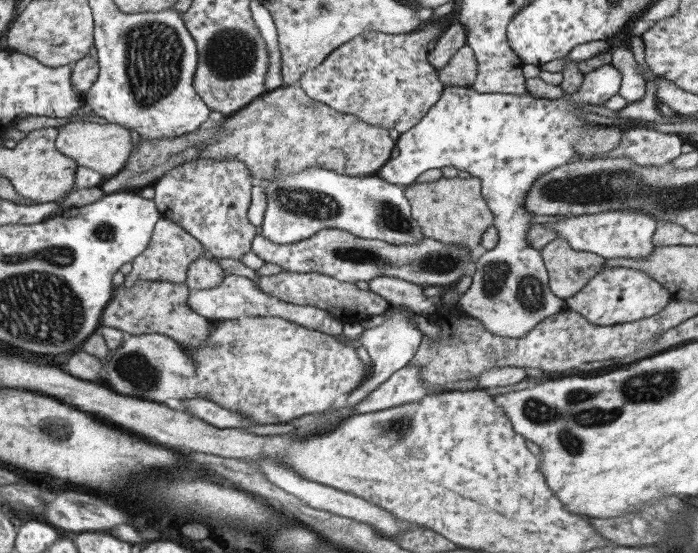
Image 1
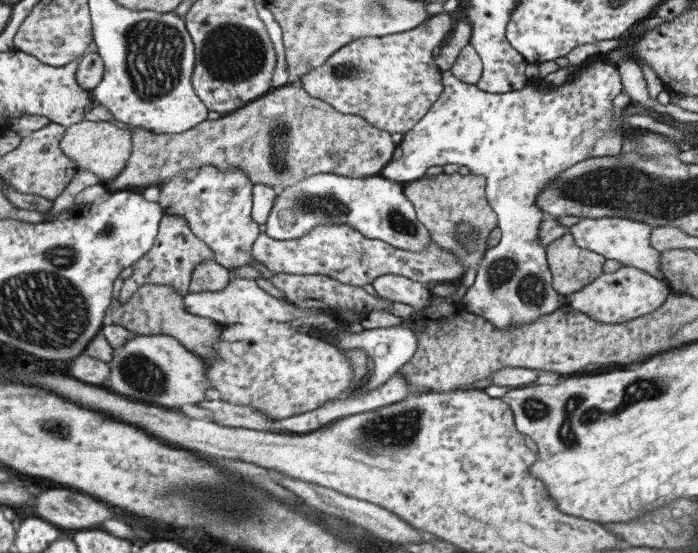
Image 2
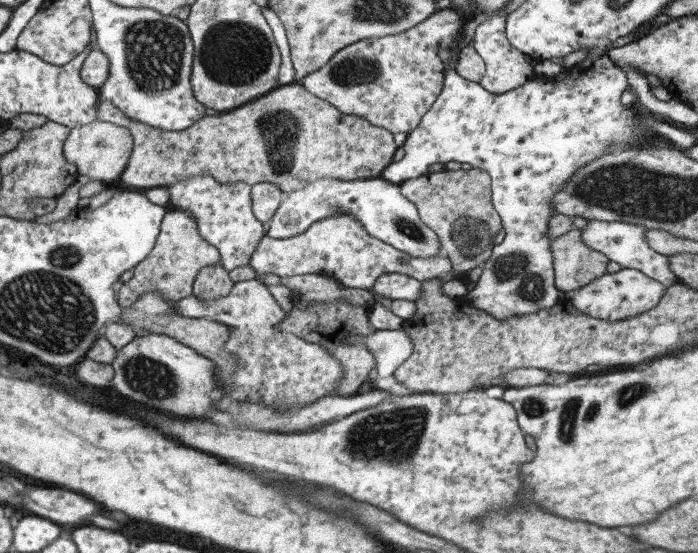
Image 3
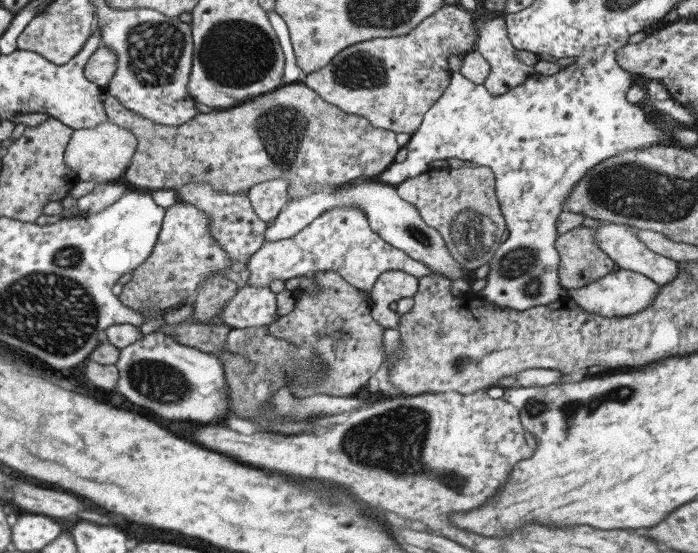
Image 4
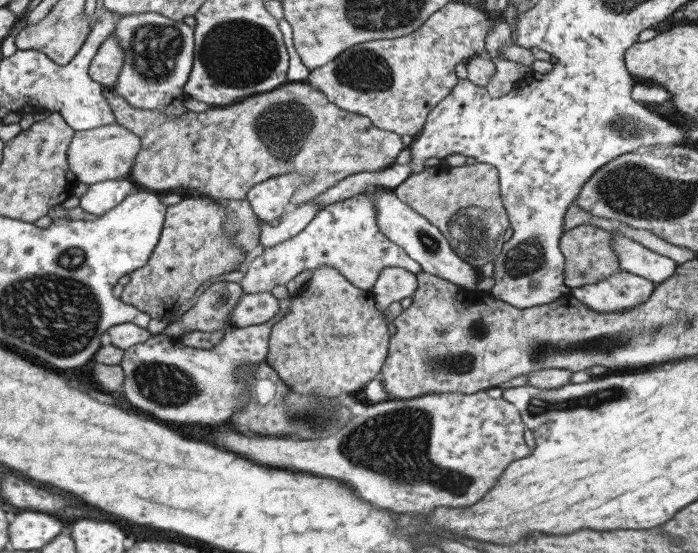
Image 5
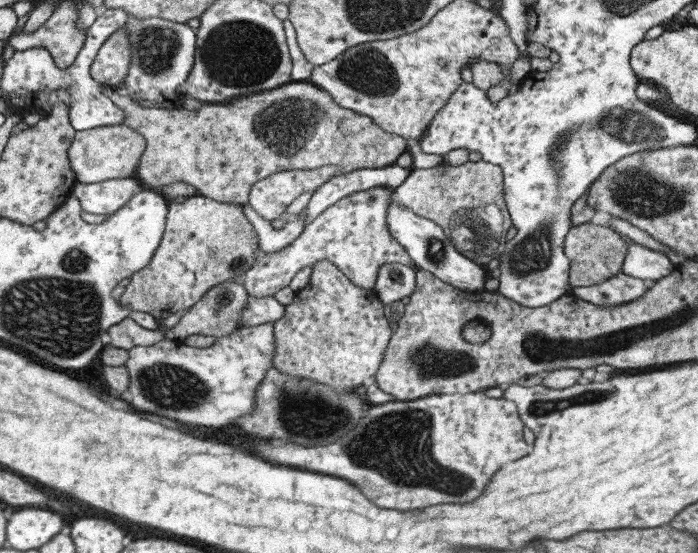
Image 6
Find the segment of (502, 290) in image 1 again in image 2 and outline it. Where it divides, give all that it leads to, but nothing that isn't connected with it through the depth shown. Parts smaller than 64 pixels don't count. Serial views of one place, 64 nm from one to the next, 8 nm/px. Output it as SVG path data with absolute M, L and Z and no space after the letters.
M589 61L579 68L577 78L571 80L571 82L564 82L564 84L560 86L550 86L550 89L539 89L535 87L537 84L535 78L533 78L527 82L523 89L501 94L482 92L474 85L464 84L461 80L457 80L457 78L448 71L442 71L441 73L441 95L436 98L435 102L429 107L429 110L419 119L419 122L416 122L407 132L402 133L401 141L397 144L401 148L401 156L396 160L391 159L390 162L381 169L379 175L385 180L404 184L422 178L425 174L425 169L429 168L429 166L443 166L443 164L453 163L459 166L465 166L471 174L477 174L477 176L485 178L485 198L487 198L491 210L493 210L497 216L497 228L501 232L501 238L497 245L486 249L485 254L482 254L481 261L475 265L477 272L473 284L468 289L462 289L459 304L463 306L467 313L476 314L476 316L489 322L489 324L493 326L493 329L499 331L509 331L510 329L515 329L522 325L529 325L531 322L534 322L535 319L540 318L542 314L553 313L557 308L561 307L561 303L565 302L562 295L556 294L556 292L552 290L551 272L549 272L547 258L545 258L545 246L541 246L539 240L537 240L537 227L539 227L539 223L541 223L541 216L543 214L543 212L535 206L535 197L537 197L537 193L541 191L541 187L545 187L545 183L557 180L557 174L561 173L561 171L565 171L565 169L572 167L575 163L581 162L581 160L585 160L587 157L591 156L589 151L591 151L591 147L593 147L593 143L595 143L597 137L601 137L601 135L605 133L615 132L621 133L621 136L625 136L637 130L634 127L627 126L619 116L617 108L612 105L613 98L622 90L618 70L614 63L609 61Z

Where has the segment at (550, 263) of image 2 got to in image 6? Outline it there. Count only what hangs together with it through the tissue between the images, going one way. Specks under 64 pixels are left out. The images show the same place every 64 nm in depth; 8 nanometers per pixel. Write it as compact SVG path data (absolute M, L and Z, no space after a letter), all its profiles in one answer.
M589 222L571 227L563 237L563 251L570 261L568 284L571 288L591 286L611 278L621 270L627 242L613 229Z

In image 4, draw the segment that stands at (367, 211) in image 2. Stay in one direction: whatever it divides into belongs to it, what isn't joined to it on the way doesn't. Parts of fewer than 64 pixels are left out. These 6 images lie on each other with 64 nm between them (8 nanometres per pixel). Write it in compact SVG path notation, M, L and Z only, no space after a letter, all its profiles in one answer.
M361 181L355 185L325 186L315 189L313 193L305 197L288 198L287 202L281 207L281 211L270 221L263 234L265 241L278 241L281 239L291 238L300 230L303 230L310 222L313 222L317 216L333 208L345 208L345 206L357 206L369 224L369 228L387 244L402 250L413 260L423 263L429 267L433 274L439 274L447 277L449 280L463 279L462 267L452 255L449 254L444 240L440 234L431 226L427 226L422 221L420 214L414 205L401 200L393 185L387 185L379 181Z

